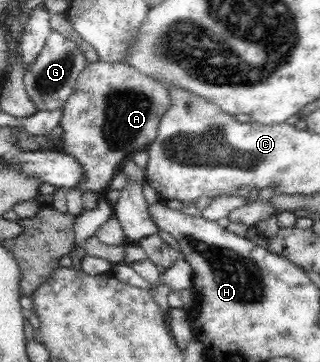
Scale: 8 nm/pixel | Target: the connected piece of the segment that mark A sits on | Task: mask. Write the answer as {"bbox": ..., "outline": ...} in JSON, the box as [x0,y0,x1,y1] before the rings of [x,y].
{"bbox":[58,62,172,198],"outline":[[[87,62],[77,77],[72,95],[61,108],[58,125],[62,128],[62,134],[58,150],[80,161],[84,174],[79,188],[87,197],[96,198],[105,195],[109,190],[111,180],[120,172],[125,160],[131,159],[135,152],[145,149],[153,142],[157,134],[157,124],[160,123],[161,116],[172,106],[172,101],[163,85],[137,71],[127,62]]]}

